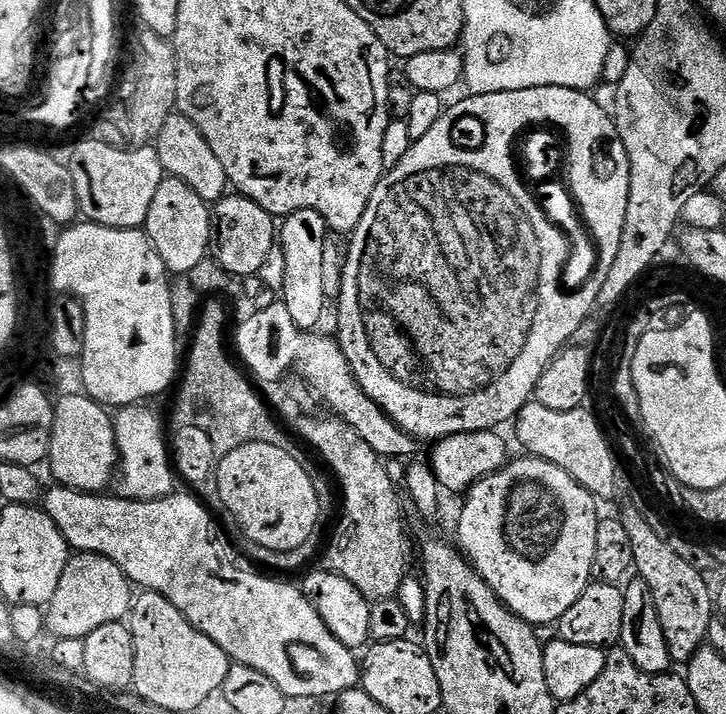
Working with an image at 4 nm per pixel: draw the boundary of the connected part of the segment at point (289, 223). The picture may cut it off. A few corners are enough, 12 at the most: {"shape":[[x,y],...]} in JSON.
{"shape":[[322,214],[283,217],[282,303],[294,326],[319,329],[326,299],[322,254],[330,233]]}

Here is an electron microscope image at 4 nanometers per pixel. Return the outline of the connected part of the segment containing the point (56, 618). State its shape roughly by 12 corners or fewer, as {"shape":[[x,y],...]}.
{"shape":[[76,552],[46,605],[53,637],[83,640],[129,615],[134,585]]}

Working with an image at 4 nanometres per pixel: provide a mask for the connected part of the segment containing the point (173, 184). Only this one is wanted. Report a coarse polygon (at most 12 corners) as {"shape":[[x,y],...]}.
{"shape":[[165,178],[143,227],[171,275],[202,262],[212,212]]}

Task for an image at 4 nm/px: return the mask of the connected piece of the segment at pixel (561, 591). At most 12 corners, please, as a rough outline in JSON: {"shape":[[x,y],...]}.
{"shape":[[536,456],[468,489],[454,540],[515,616],[593,583],[596,497]]}

